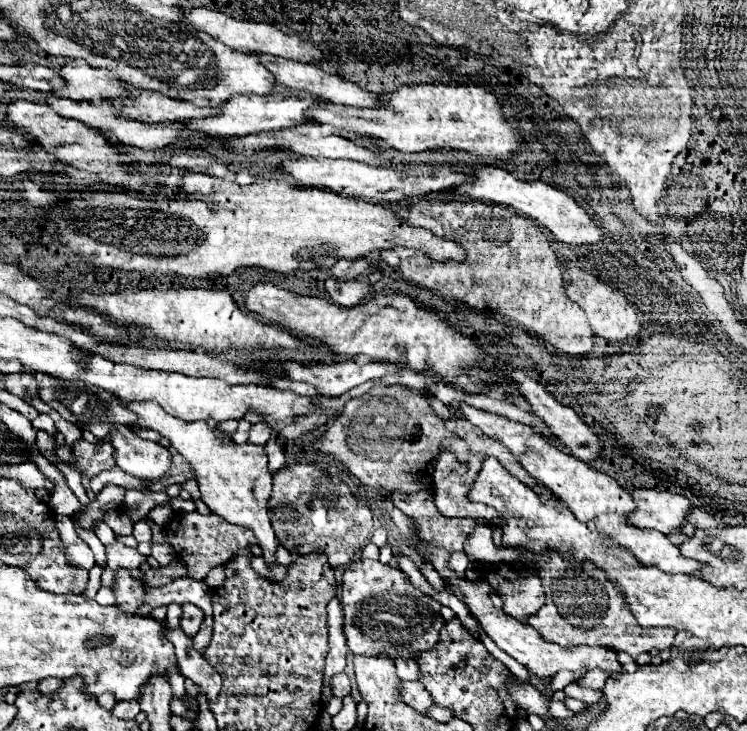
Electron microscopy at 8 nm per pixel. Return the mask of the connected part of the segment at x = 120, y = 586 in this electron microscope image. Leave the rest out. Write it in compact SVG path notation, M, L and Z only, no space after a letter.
M116 569L112 593L116 597L116 605L124 613L130 613L130 615L136 613L144 605L144 599L146 599L144 585L140 585L140 581L132 577L126 569Z

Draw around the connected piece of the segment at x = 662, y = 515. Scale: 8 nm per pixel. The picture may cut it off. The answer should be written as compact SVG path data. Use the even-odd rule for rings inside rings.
M632 489L632 499L636 509L628 513L628 523L642 529L656 529L660 533L676 531L692 509L688 499L668 491L658 493L654 489Z

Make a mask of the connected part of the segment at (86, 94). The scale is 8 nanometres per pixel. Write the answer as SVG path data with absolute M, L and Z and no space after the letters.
M86 61L64 63L58 73L64 79L64 87L50 91L56 97L66 97L74 101L96 101L128 95L126 89L120 87L122 81L116 75L104 69L94 69Z

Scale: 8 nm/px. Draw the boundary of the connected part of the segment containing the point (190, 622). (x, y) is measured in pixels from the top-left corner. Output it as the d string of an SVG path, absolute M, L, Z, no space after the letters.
M188 603L188 605L182 607L182 623L180 625L182 625L182 631L188 637L194 637L198 633L202 621L204 621L204 613L202 613L200 607L196 607L192 603Z

